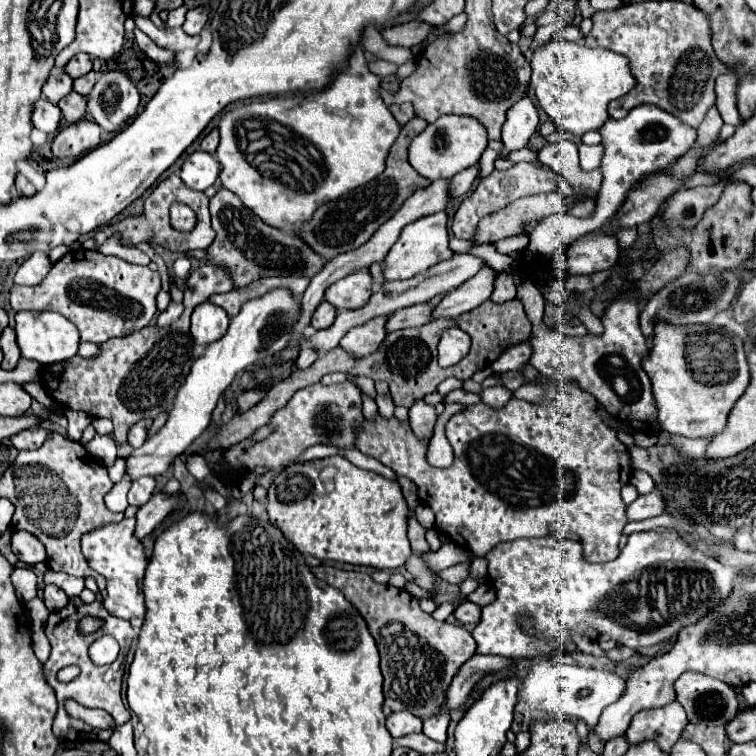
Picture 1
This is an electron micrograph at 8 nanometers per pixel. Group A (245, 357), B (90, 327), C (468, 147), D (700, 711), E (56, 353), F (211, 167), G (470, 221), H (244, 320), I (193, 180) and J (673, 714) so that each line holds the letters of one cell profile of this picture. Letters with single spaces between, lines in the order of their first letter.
A H
B
C
D
E
F I
G
J

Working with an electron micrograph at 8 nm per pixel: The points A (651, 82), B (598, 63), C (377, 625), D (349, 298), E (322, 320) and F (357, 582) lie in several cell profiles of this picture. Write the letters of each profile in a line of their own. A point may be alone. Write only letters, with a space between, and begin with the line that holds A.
A
B
C F
D
E

